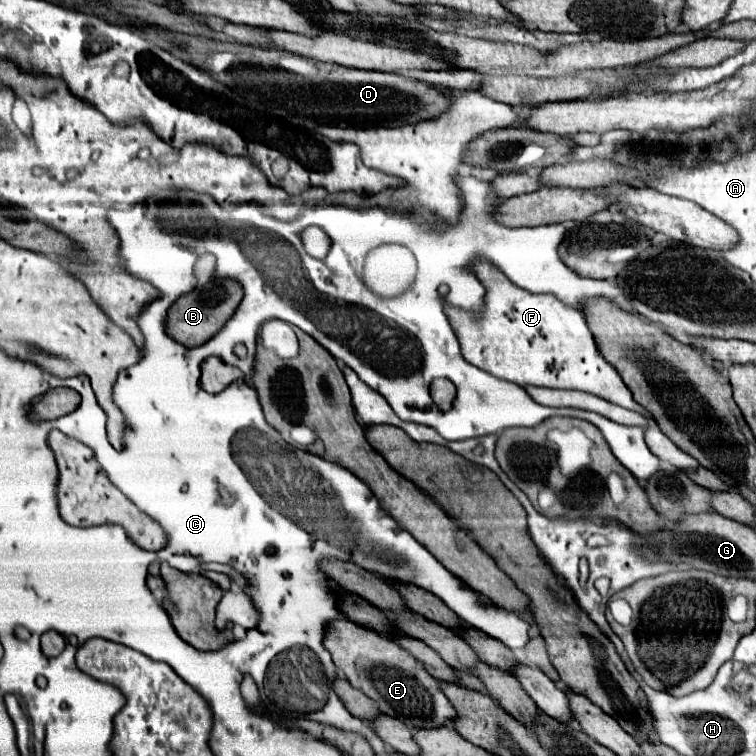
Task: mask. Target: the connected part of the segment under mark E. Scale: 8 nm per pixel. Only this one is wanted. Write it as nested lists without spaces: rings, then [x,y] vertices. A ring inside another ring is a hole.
[[[341,617],[329,625],[323,645],[331,653],[333,663],[339,667],[339,673],[353,687],[361,689],[369,699],[373,699],[385,715],[405,721],[411,731],[443,727],[447,725],[447,721],[453,721],[457,717],[453,705],[441,691],[439,681],[431,677],[425,667],[393,639],[365,629],[349,621],[347,617]],[[355,659],[361,659],[365,677],[355,671]]]

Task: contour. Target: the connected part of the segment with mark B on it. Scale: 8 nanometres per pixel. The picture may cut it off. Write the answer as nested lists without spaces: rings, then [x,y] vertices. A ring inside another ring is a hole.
[[[215,279],[215,281],[209,281],[207,285],[195,289],[193,293],[183,295],[169,309],[169,317],[167,317],[169,335],[173,339],[177,339],[179,343],[183,343],[185,347],[197,347],[197,345],[205,343],[233,315],[233,311],[237,309],[241,297],[243,297],[243,291],[241,291],[241,285],[237,281],[231,281],[231,279]]]

